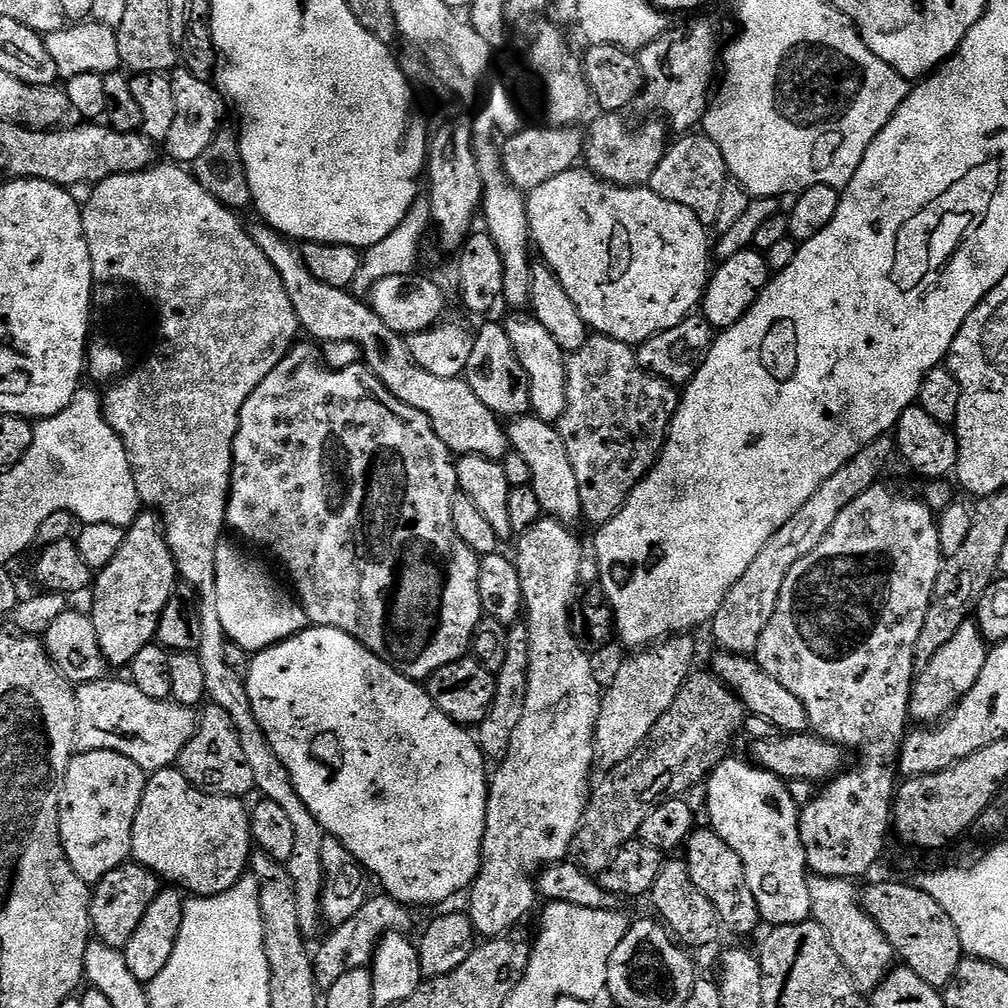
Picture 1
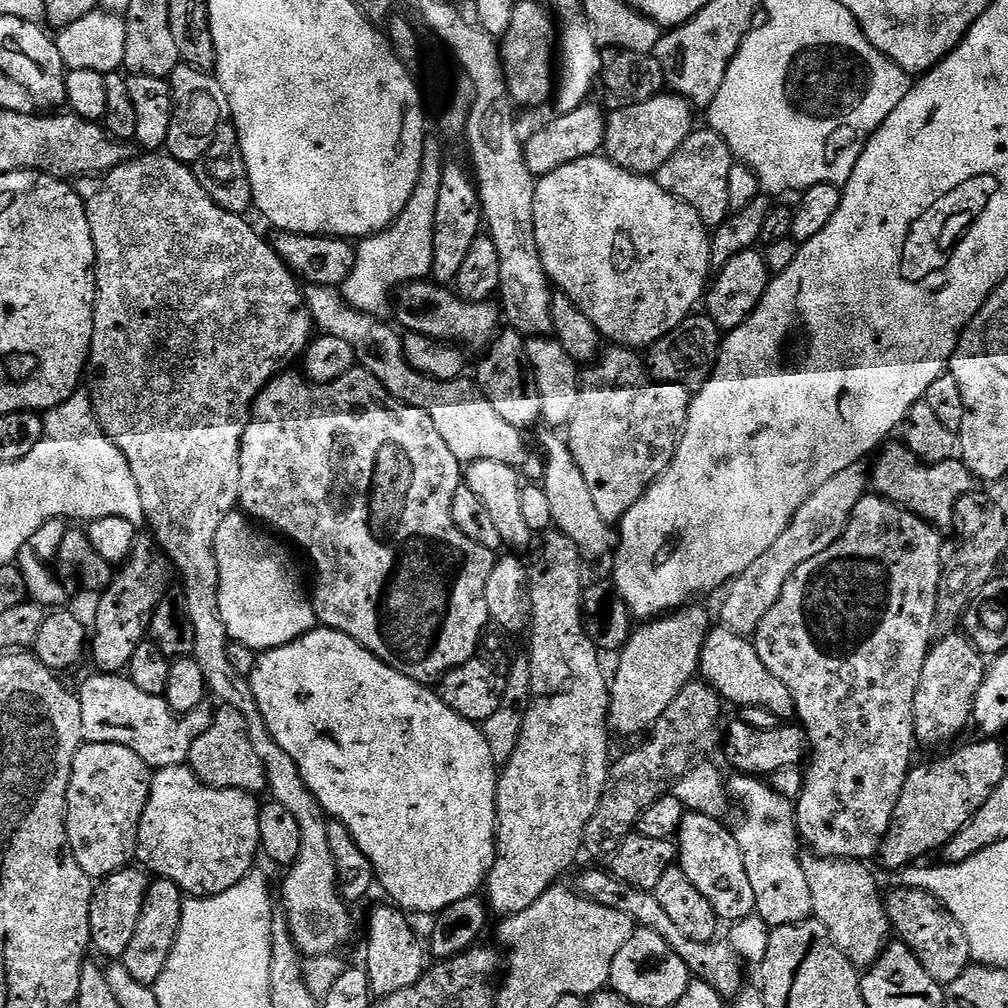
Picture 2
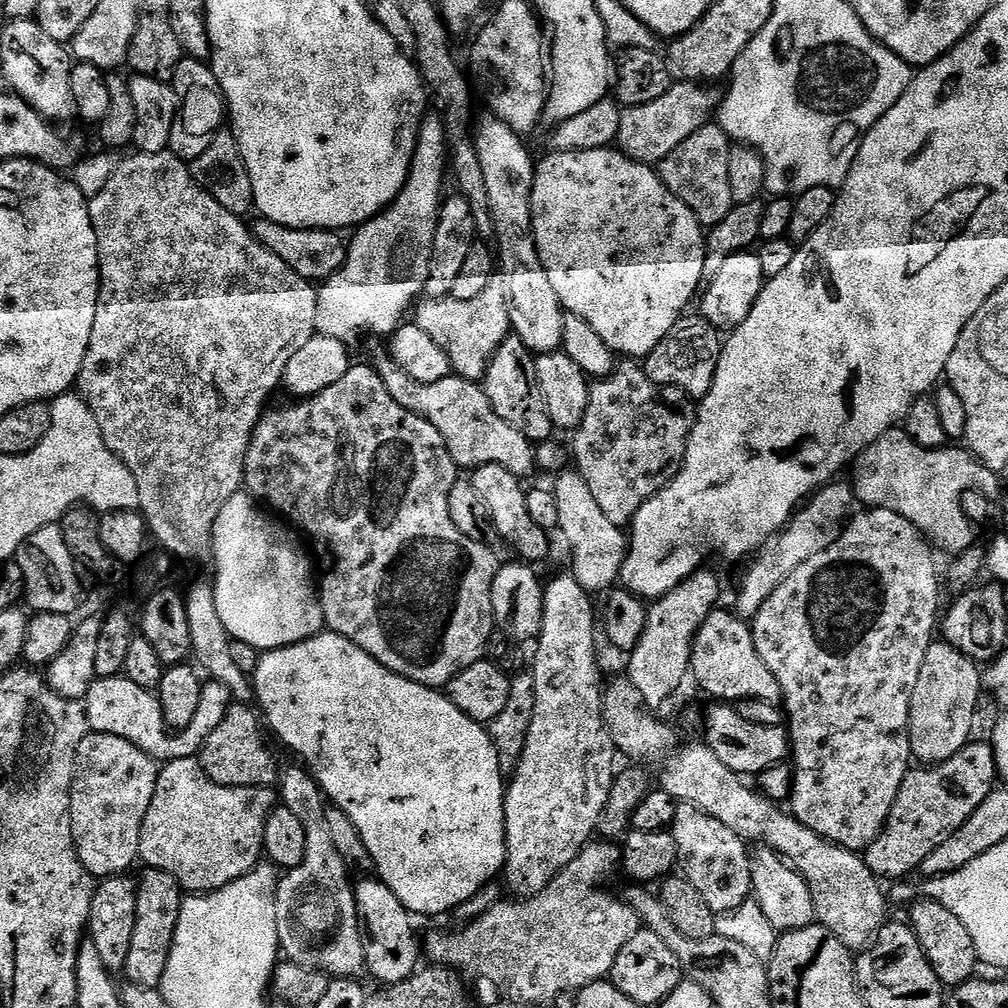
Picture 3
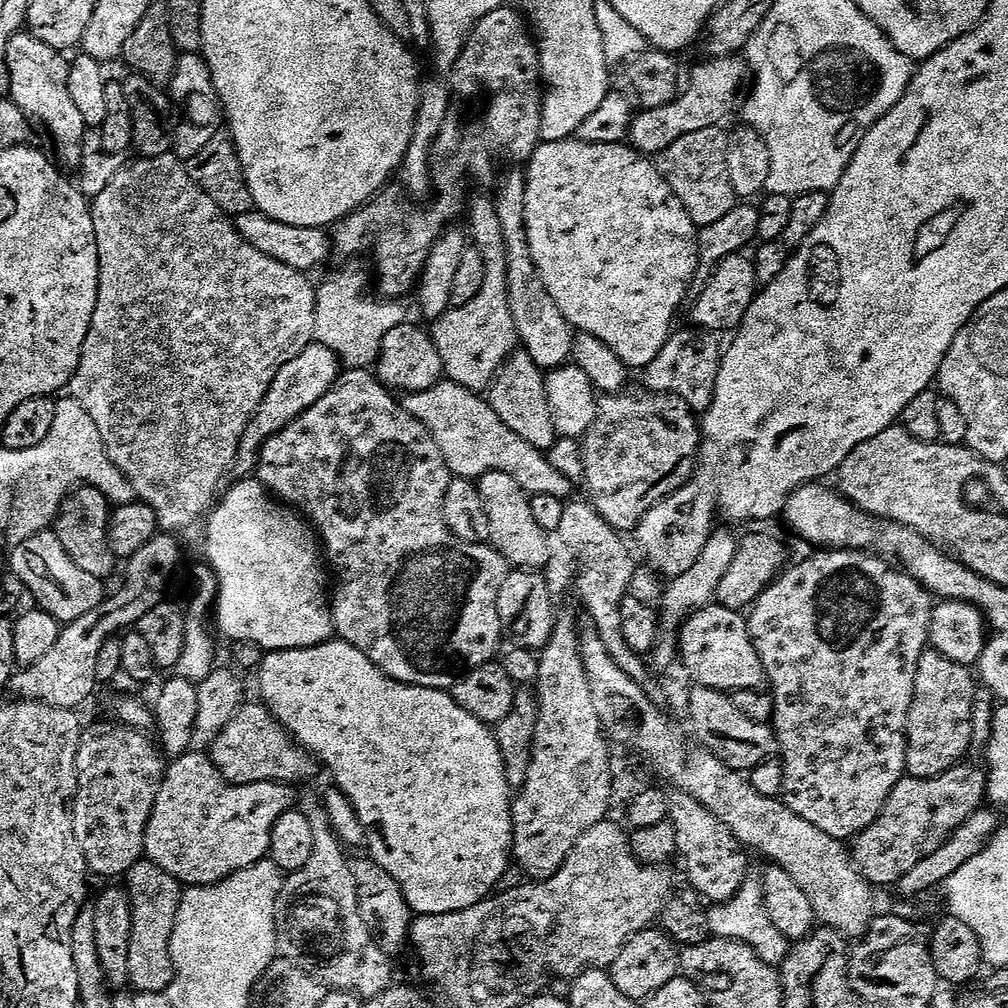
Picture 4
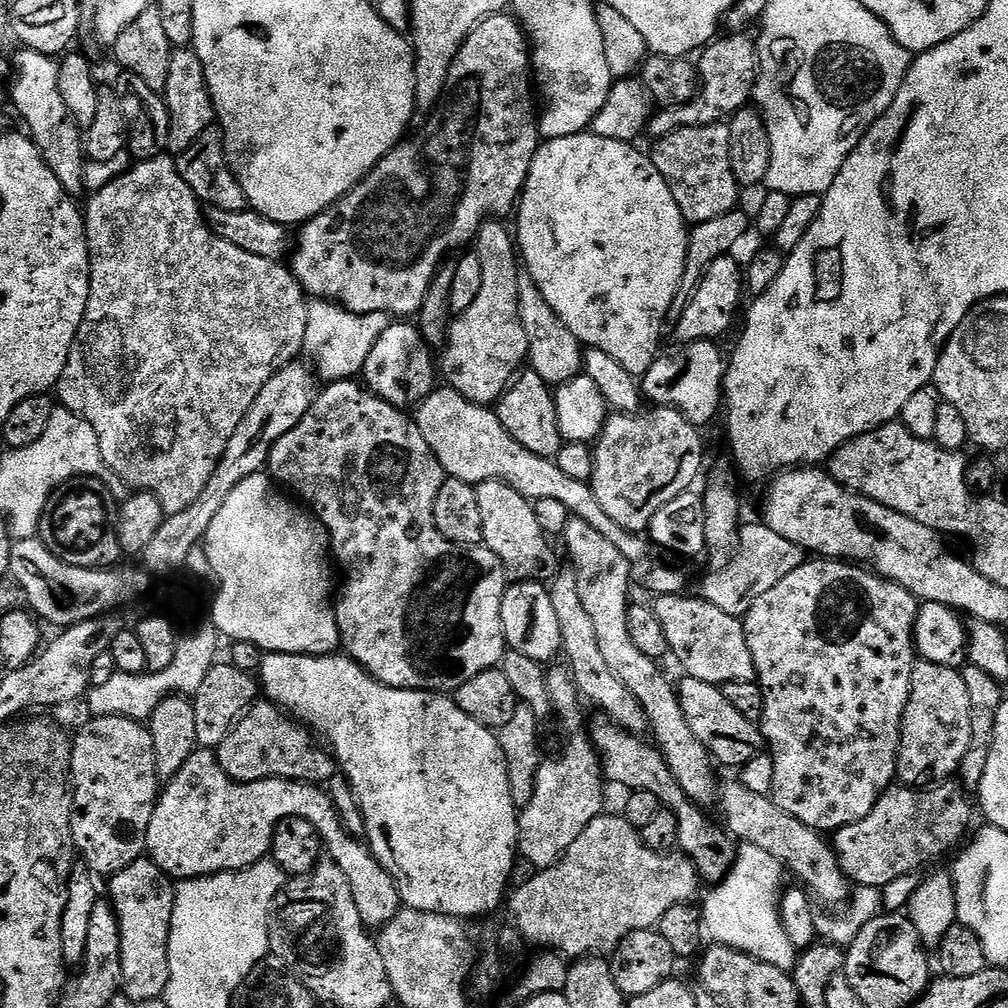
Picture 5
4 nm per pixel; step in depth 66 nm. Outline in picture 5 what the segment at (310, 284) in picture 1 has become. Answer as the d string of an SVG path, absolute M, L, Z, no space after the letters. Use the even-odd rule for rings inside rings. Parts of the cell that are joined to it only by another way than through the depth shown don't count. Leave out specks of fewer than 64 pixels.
M447 386L437 387L423 402L414 409L414 419L426 446L434 450L438 462L451 479L461 480L473 486L487 480L501 480L510 485L527 500L538 501L542 498L555 498L568 508L575 519L590 522L606 542L614 542L622 553L622 558L632 571L632 580L642 587L649 588L656 596L679 596L685 591L684 576L676 568L671 568L663 560L661 549L653 544L647 535L627 532L598 506L591 483L583 484L569 478L563 470L558 470L555 460L547 460L538 454L530 454L502 426L491 407L470 402Z

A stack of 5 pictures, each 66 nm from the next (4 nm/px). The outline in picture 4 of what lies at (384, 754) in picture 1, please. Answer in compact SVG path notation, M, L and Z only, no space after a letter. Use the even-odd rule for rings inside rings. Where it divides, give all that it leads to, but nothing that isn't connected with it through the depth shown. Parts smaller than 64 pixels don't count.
M333 638L324 644L315 644L313 648L285 648L272 650L265 655L258 666L260 672L260 696L265 708L272 717L283 726L289 737L301 748L311 752L321 765L328 767L332 775L331 783L340 789L340 793L354 806L358 818L364 827L366 848L369 848L371 859L376 865L394 878L409 908L413 913L429 916L430 914L450 914L466 910L475 904L483 904L497 889L499 879L510 867L512 854L512 802L508 779L504 773L502 754L493 729L478 718L471 716L462 706L458 706L447 691L439 688L419 688L413 684L403 684L391 680L380 671L366 654L362 654L345 640Z

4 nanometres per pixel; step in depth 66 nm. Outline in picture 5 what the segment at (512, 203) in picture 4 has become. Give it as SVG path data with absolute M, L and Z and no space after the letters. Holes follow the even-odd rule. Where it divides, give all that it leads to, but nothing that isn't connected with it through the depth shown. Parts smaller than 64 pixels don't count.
M524 278L520 282L518 294L518 314L522 318L522 326L528 339L528 359L531 371L538 374L550 386L559 386L570 382L575 376L581 375L584 366L584 352L580 339L570 334L568 327L554 314L550 302L542 296L533 280Z

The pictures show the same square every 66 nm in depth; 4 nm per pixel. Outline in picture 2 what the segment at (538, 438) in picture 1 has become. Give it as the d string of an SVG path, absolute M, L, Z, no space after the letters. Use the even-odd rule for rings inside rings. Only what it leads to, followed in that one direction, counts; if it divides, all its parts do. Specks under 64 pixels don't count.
M544 431L548 432L540 436L540 448L544 451L542 486L546 490L546 499L550 502L553 525L562 534L566 534L566 538L574 541L585 557L604 556L607 552L609 555L614 548L613 525L607 524L602 514L598 514L586 481L582 478L582 470L578 470L578 462L574 462L574 454L570 454L567 439L559 431Z

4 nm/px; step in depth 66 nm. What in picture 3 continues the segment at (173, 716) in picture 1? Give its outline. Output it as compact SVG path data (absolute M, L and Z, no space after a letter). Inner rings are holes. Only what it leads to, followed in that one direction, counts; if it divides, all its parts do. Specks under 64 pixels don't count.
M102 676L93 680L90 690L82 701L84 712L88 716L91 731L114 734L118 738L126 738L126 742L134 742L138 750L142 750L157 762L167 762L178 758L196 758L204 747L204 740L214 730L218 730L218 722L228 713L230 697L228 688L216 680L208 680L202 690L202 698L198 702L198 714L190 718L190 726L179 729L165 742L164 748L156 748L156 720L158 724L158 700L149 689L134 686L128 677Z

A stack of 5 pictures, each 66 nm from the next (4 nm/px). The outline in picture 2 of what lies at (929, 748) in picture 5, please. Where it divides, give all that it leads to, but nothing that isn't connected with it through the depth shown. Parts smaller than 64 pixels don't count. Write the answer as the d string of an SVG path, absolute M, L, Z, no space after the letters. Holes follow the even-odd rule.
M952 630L935 641L928 649L928 657L922 666L922 678L918 678L918 690L914 694L914 730L916 731L917 745L944 744L951 736L956 736L964 728L964 723L969 723L974 698L978 694L978 686L982 686L986 671L985 657L974 645L970 643L967 636L959 631Z

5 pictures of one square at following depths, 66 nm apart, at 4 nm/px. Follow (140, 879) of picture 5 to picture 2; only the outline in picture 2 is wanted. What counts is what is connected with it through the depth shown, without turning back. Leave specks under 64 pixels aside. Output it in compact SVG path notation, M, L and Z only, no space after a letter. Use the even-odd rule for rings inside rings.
M156 878L149 883L148 897L142 906L142 918L138 918L138 926L134 926L134 938L130 946L126 946L126 954L122 957L126 970L130 970L130 974L134 974L138 982L149 986L155 985L162 970L166 970L166 962L178 938L185 899L185 893L180 891L173 880Z

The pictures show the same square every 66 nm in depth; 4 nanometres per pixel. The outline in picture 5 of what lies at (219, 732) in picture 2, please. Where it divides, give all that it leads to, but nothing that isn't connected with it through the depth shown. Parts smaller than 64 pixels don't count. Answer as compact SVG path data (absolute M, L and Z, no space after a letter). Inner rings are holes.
M267 698L256 703L236 721L215 749L222 770L240 784L259 780L299 780L317 786L327 785L337 775L338 765L327 747L316 745L317 737L299 720L288 715Z

